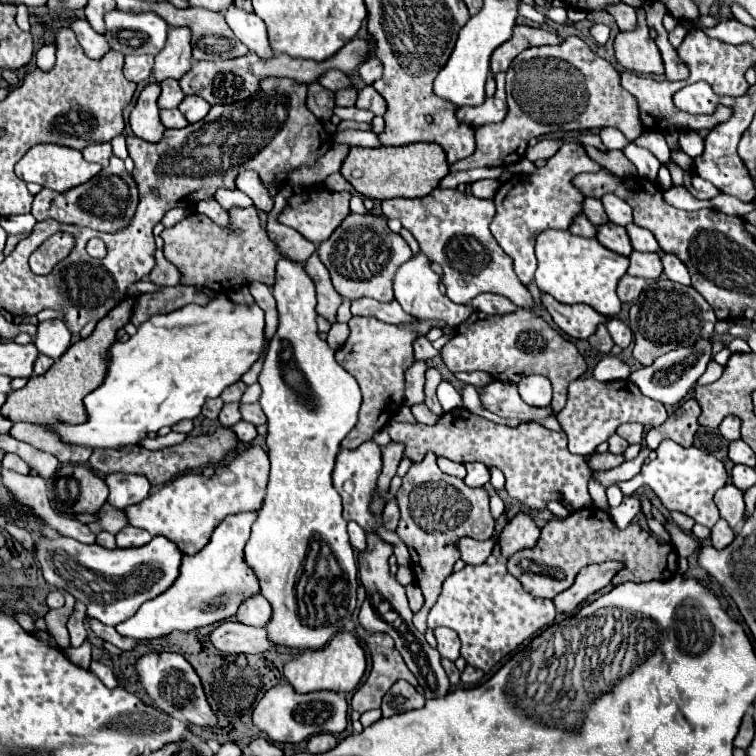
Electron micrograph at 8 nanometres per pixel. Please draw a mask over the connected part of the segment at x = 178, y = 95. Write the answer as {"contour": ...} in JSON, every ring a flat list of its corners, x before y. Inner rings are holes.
{"contour":[[166,79,160,87,162,87,162,95,158,99,160,109,174,109,174,107,178,107,182,103,184,93,182,93,176,79]]}

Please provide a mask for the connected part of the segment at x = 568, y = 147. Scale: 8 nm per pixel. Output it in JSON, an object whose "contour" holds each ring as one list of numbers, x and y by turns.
{"contour":[[570,141,564,143,562,149,552,159,548,159,544,167,536,169,532,175,512,175,496,191,496,215,490,231,504,253,514,261,514,273,524,285,532,281,537,268,534,244,536,237,546,229,566,231,572,225,574,217,582,213,582,205,574,205,574,193,578,193,578,187,572,185,572,179,578,173,596,171,600,171,600,165,586,155,580,143]]}

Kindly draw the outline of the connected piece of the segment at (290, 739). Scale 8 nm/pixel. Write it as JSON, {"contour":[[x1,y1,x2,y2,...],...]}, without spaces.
{"contour":[[284,683,272,687,264,695,264,699,260,699,252,719,254,725,276,743,300,743,310,735,318,735,318,733,334,735,346,731,348,701,342,693,334,693,334,691,314,691,314,693,300,695,290,687,290,683]]}

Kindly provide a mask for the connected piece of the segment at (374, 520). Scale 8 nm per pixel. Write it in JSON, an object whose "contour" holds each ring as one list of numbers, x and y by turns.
{"contour":[[366,441,362,443,358,449,342,449,338,453,338,459,336,459,336,467,332,471,332,483,336,487,336,491,340,493,342,497,342,503,344,503,344,519,346,521,356,521,366,533,376,533,382,541,390,543,394,547,394,555,398,557,400,565,410,565,410,555,408,555,408,547,406,543,398,537,396,531,390,531,382,525,382,519,376,517,370,509,372,505,372,499,376,495,376,483,378,483,378,475,382,471,382,455,380,455,380,447,374,443,374,441]]}

